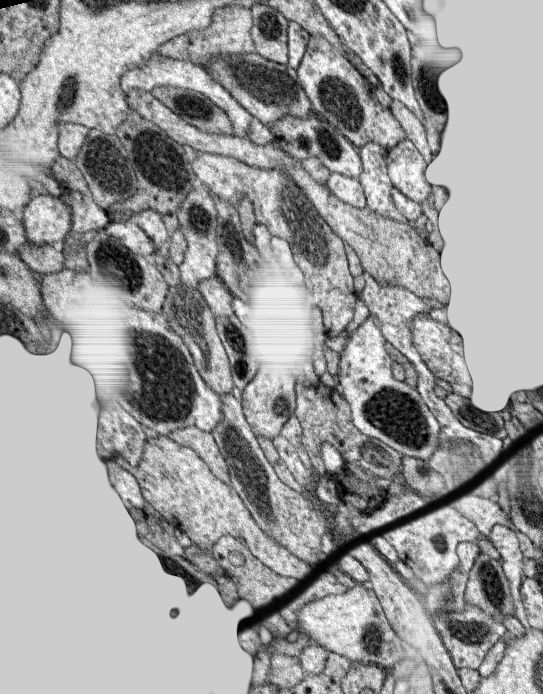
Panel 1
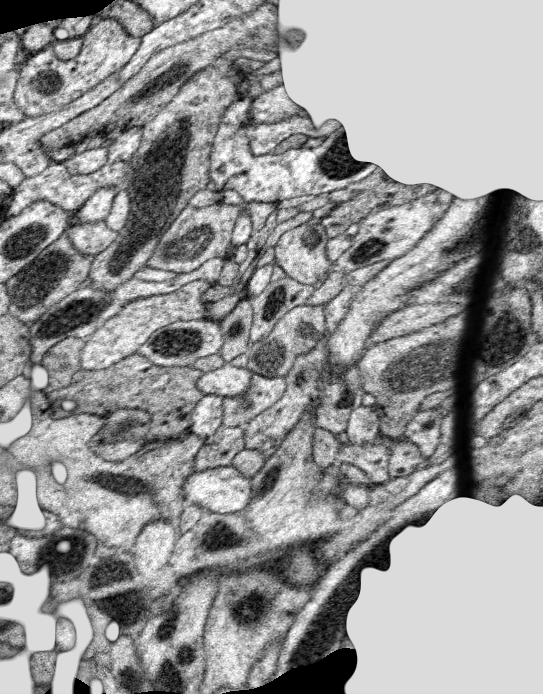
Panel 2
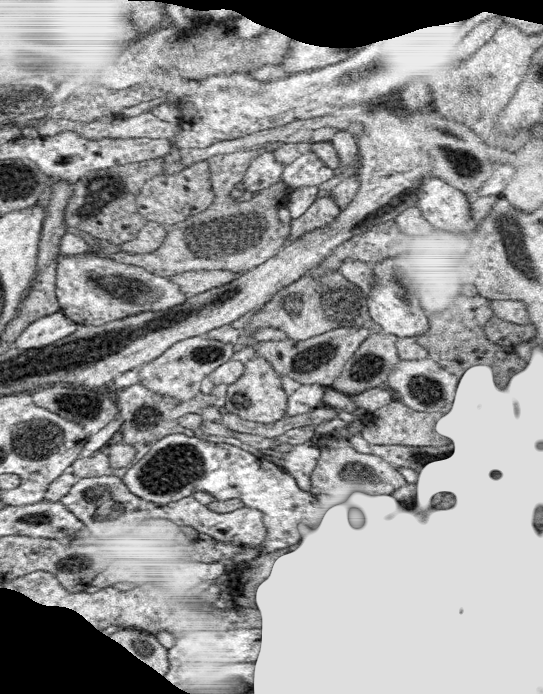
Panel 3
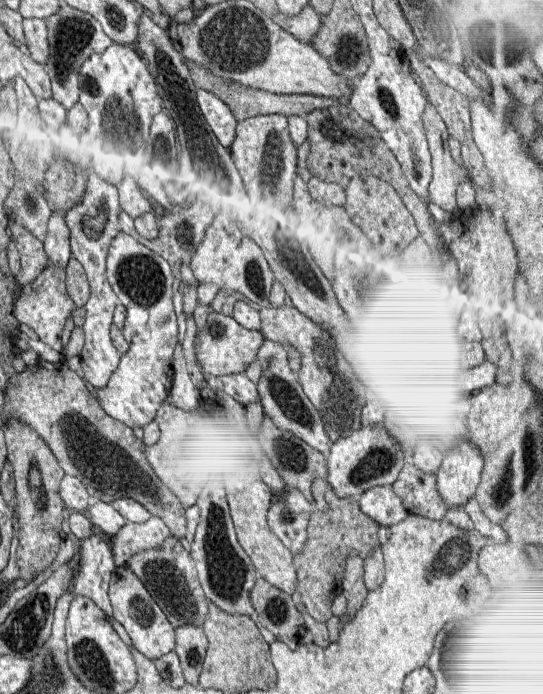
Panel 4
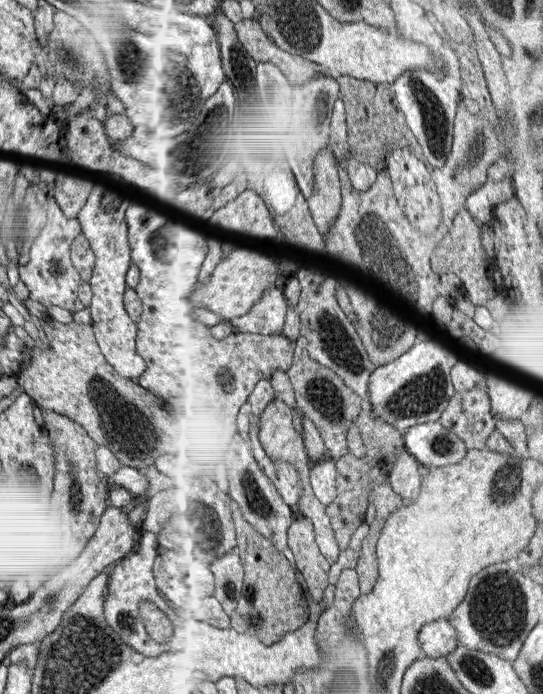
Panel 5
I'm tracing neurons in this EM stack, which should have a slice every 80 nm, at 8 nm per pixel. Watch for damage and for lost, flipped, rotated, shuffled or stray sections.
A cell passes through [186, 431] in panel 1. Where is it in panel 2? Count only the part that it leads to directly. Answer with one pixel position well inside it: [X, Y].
[416, 317]

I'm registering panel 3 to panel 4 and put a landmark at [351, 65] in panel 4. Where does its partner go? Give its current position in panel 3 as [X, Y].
[24, 183]

